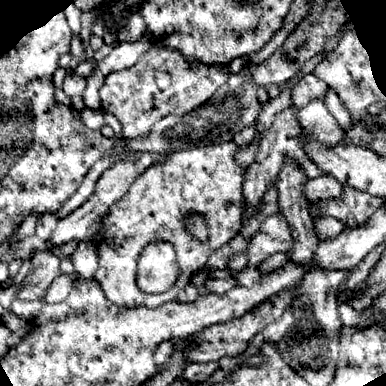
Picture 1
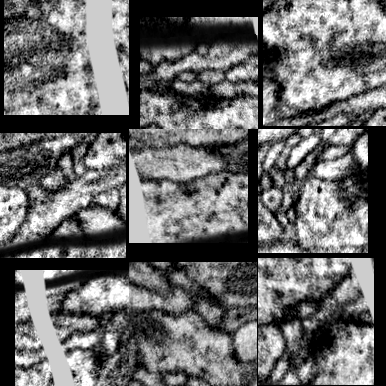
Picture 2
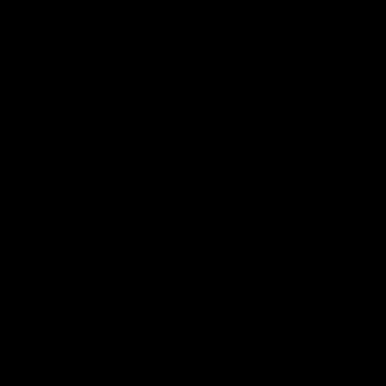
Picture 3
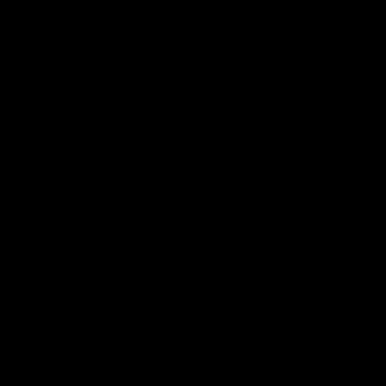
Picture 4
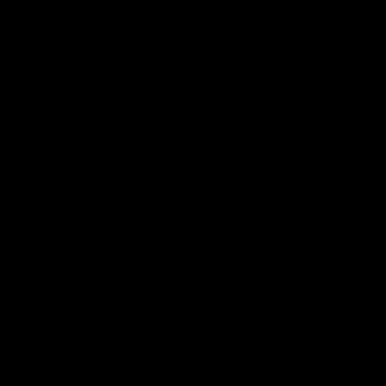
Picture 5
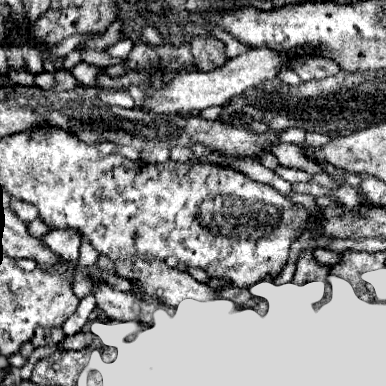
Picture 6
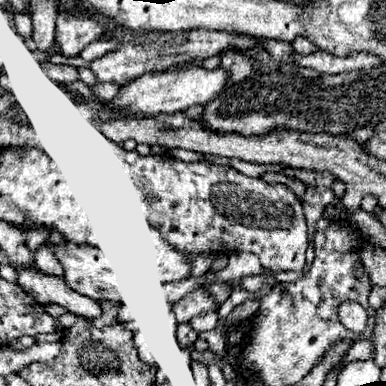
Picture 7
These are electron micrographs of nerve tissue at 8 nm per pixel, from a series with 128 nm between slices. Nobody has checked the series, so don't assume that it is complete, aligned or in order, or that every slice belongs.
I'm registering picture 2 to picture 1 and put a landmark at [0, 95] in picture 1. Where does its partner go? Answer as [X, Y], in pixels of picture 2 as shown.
[65, 18]

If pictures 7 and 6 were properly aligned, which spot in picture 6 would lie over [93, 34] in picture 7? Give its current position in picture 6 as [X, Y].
[81, 41]

